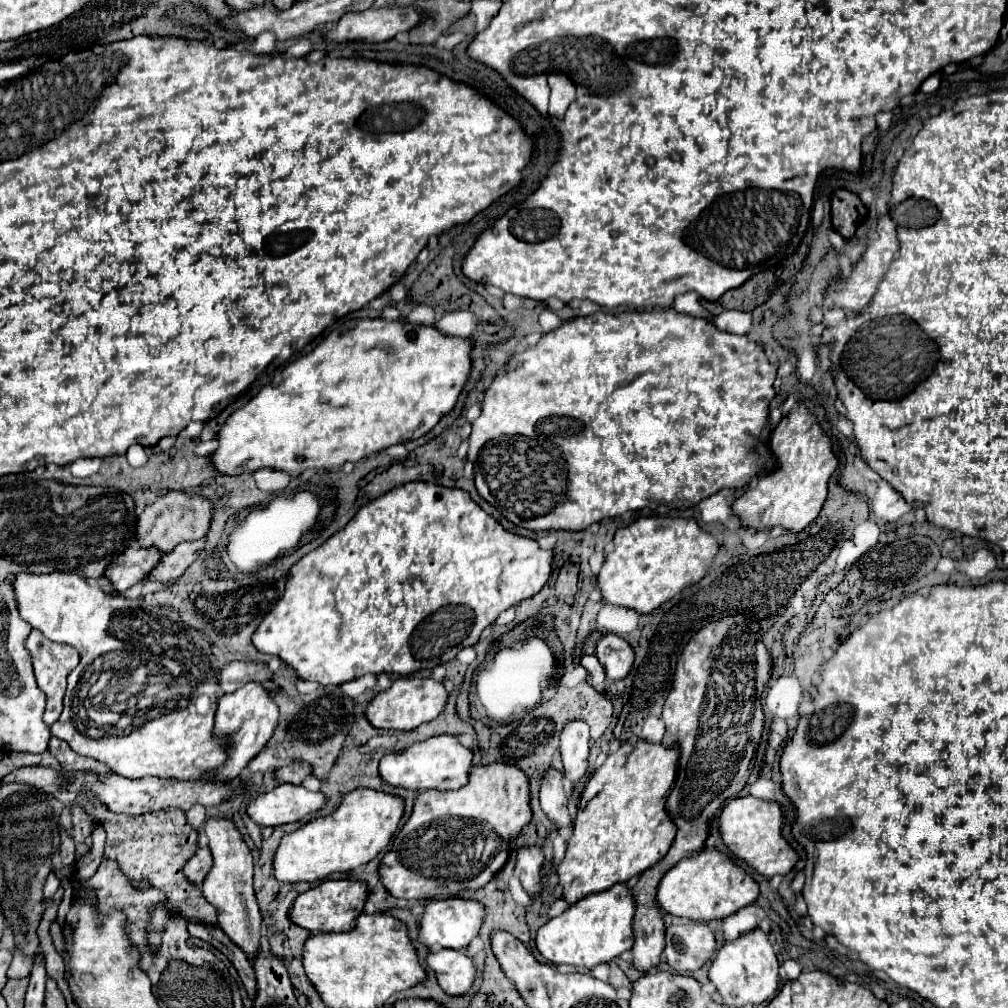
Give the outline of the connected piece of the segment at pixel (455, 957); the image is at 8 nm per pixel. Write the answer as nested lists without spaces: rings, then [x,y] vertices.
[[[438,950],[428,956],[428,966],[436,972],[438,984],[450,996],[460,996],[470,990],[476,980],[476,964],[464,950]]]

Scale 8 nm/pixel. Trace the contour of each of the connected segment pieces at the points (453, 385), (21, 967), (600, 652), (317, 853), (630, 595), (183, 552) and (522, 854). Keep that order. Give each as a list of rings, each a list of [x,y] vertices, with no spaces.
[[[358,318],[358,320],[348,320],[336,328],[330,330],[330,334],[326,338],[322,338],[322,342],[316,344],[316,348],[304,356],[300,356],[298,360],[292,360],[280,374],[278,382],[268,384],[266,388],[262,388],[246,406],[238,408],[220,428],[218,432],[218,440],[220,446],[218,450],[212,454],[212,462],[218,468],[218,472],[222,474],[242,474],[248,470],[258,470],[258,468],[276,468],[276,470],[284,470],[290,476],[298,476],[300,472],[308,470],[308,468],[318,468],[318,470],[334,470],[338,466],[342,466],[344,462],[358,462],[360,458],[384,450],[392,444],[398,442],[408,442],[414,438],[420,438],[424,434],[428,434],[442,416],[446,416],[448,412],[454,410],[460,392],[464,390],[470,370],[472,370],[472,350],[474,350],[474,342],[470,342],[470,338],[458,338],[458,336],[446,336],[442,334],[436,326],[426,326],[426,324],[414,324],[408,322],[404,318],[400,320],[384,320],[384,318]]]
[[[14,950],[14,958],[12,958],[12,964],[10,964],[10,970],[8,970],[8,978],[24,978],[28,976],[32,970],[32,956],[22,956],[22,952]]]
[[[606,634],[600,638],[598,648],[596,648],[596,656],[604,664],[606,678],[610,682],[626,678],[628,672],[632,670],[632,664],[634,664],[632,646],[616,634]]]
[[[374,788],[352,790],[332,814],[314,818],[282,838],[274,856],[274,876],[280,882],[318,882],[334,872],[368,864],[390,844],[402,816],[404,800],[400,796]]]
[[[648,516],[624,526],[614,536],[614,548],[596,578],[606,602],[650,614],[686,586],[704,578],[720,550],[718,538],[698,526],[694,518]]]
[[[206,536],[196,540],[196,542],[182,542],[180,546],[176,546],[176,550],[172,550],[172,554],[164,554],[162,562],[150,572],[150,580],[158,580],[158,582],[172,582],[178,580],[184,570],[198,560],[200,552],[206,546]]]
[[[538,846],[518,848],[518,862],[514,868],[514,876],[520,880],[522,888],[532,898],[538,898],[542,894],[542,866],[544,854]]]

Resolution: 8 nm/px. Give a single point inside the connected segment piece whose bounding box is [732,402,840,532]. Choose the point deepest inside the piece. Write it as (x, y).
(792, 497)

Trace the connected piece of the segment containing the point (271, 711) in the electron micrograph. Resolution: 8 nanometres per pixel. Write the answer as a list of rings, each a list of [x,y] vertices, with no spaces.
[[[248,682],[240,690],[236,690],[232,694],[224,694],[218,700],[214,734],[216,736],[230,734],[232,736],[232,752],[230,752],[228,762],[224,766],[220,766],[218,770],[214,770],[210,776],[214,780],[232,780],[232,778],[238,778],[238,774],[248,764],[248,760],[254,758],[268,744],[268,740],[272,738],[276,722],[278,722],[278,716],[280,716],[280,710],[278,710],[276,702],[268,694],[268,690],[264,690],[258,682],[254,682],[254,684]]]

